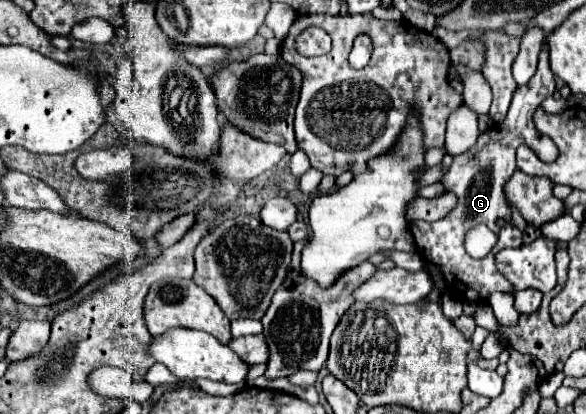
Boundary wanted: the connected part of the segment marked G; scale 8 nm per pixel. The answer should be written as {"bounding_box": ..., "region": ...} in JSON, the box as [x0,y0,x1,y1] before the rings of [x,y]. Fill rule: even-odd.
{"bounding_box":[410,47,558,303],"region":[[[544,47],[540,53],[540,63],[536,75],[524,85],[514,91],[514,99],[508,111],[508,117],[504,119],[502,125],[492,127],[484,133],[480,133],[476,145],[462,153],[456,155],[448,173],[440,179],[444,189],[448,193],[454,193],[458,197],[456,207],[442,219],[430,223],[430,221],[412,221],[410,231],[416,239],[416,245],[426,261],[432,261],[444,275],[448,291],[458,295],[462,301],[478,303],[482,297],[482,303],[488,301],[490,293],[494,291],[504,291],[504,293],[514,293],[512,283],[496,269],[496,253],[506,249],[506,247],[520,247],[522,245],[522,231],[516,229],[510,221],[510,205],[504,195],[504,185],[510,179],[510,175],[516,171],[516,149],[526,143],[532,149],[540,149],[539,159],[550,163],[558,157],[556,145],[548,137],[540,137],[540,133],[534,127],[532,115],[536,107],[554,93],[554,75],[548,65],[548,49]],[[476,225],[486,225],[486,227],[496,227],[498,233],[498,243],[486,255],[486,259],[472,259],[466,249],[464,249],[464,237],[470,227]]]}

